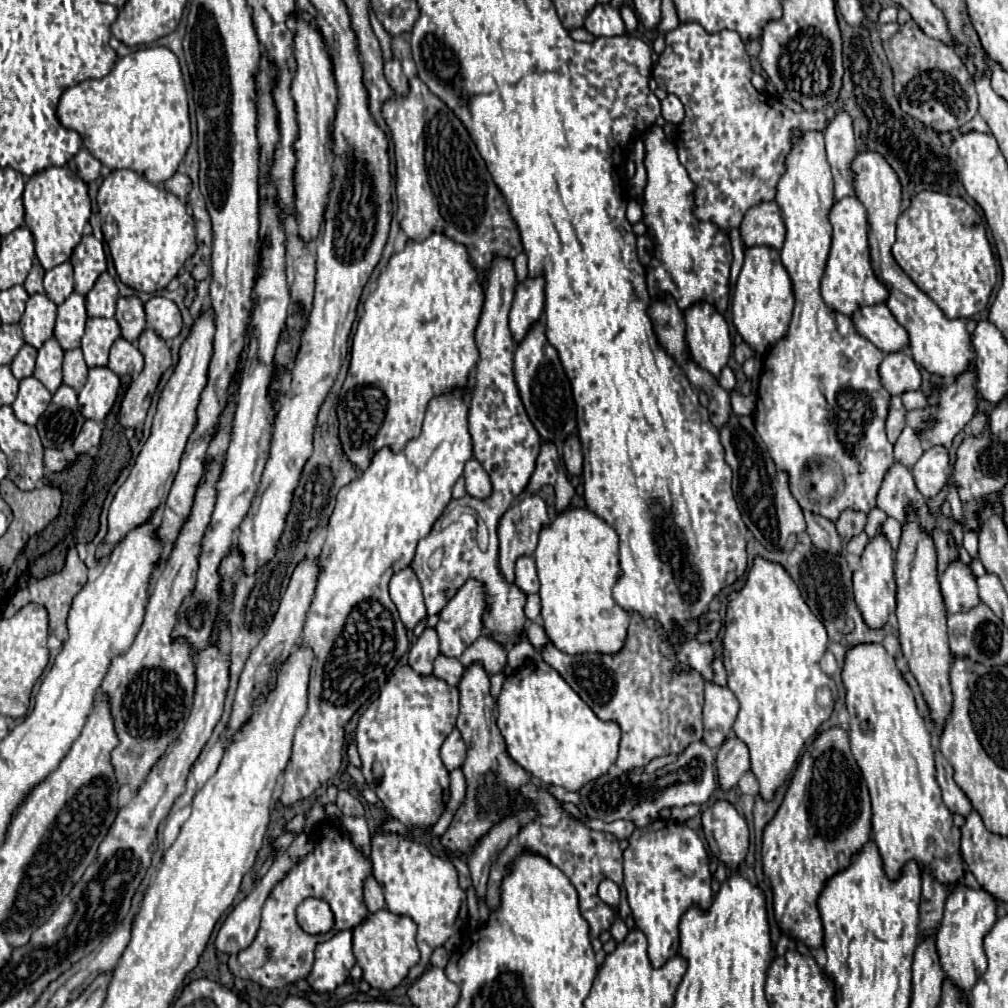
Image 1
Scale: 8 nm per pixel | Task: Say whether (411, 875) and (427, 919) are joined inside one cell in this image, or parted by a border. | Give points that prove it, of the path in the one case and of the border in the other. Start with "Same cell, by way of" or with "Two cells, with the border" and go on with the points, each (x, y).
Same cell, by way of (422, 891)

